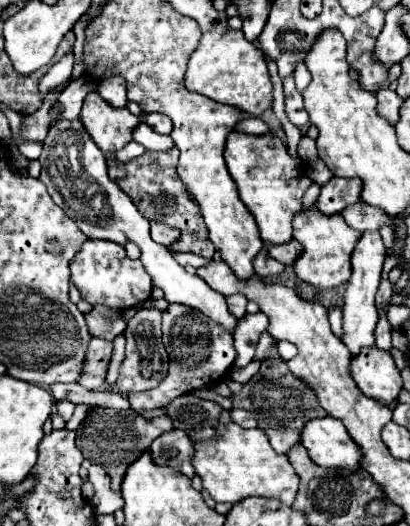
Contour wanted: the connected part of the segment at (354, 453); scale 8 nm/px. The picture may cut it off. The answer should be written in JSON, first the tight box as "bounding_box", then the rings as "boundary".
{"bounding_box":[301,417,361,473],"boundary":[[[333,417],[309,421],[301,433],[301,443],[319,467],[349,469],[353,473],[361,469],[361,449],[349,439],[343,423]]]}

